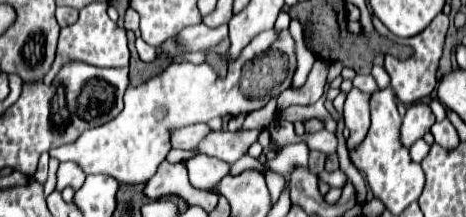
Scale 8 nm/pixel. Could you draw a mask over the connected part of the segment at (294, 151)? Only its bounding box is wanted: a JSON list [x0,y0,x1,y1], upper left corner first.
[267,142,309,182]

